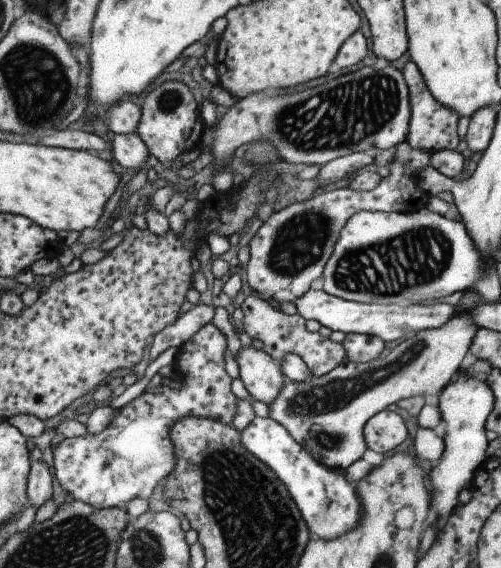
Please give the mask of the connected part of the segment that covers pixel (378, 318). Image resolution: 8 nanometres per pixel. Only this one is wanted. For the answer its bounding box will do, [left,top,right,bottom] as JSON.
[294,285,455,342]

